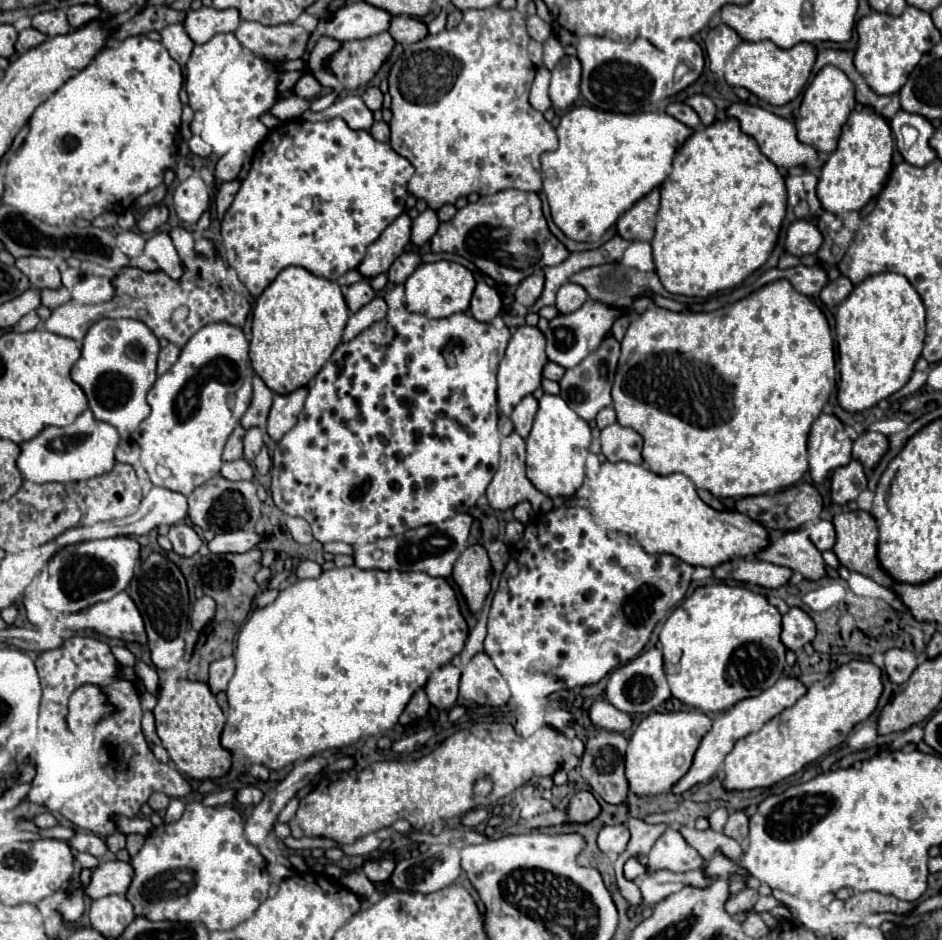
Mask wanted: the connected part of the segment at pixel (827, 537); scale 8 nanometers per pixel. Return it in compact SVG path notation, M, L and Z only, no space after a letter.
M817 521L809 527L809 539L819 551L827 551L835 543L835 527L831 521Z

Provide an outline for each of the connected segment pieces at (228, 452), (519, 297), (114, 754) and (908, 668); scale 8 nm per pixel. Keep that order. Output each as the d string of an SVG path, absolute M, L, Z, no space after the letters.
M237 425L225 445L223 461L235 461L235 459L243 457L243 435L245 435L245 429L241 425Z
M537 271L535 275L529 275L527 279L523 279L515 289L515 301L525 305L525 307L531 307L543 291L543 281L545 281L545 277L543 277L541 271Z
M71 637L63 643L63 647L55 651L45 651L35 659L37 673L41 677L43 687L43 699L39 709L39 727L41 735L43 731L51 731L49 735L57 735L57 739L67 739L67 701L75 689L81 685L97 685L105 697L107 703L113 705L113 713L101 719L95 725L93 743L97 751L107 749L107 759L101 761L97 767L93 767L97 781L95 785L81 793L71 797L63 803L59 813L69 819L77 829L85 829L91 833L97 833L101 837L109 837L117 831L113 817L125 815L125 817L137 817L141 805L149 799L153 791L163 791L169 797L183 799L191 785L189 781L173 767L161 763L155 759L153 751L149 749L149 743L141 729L141 717L143 709L139 705L139 689L135 681L127 681L117 677L117 659L111 653L111 647L99 639L93 637Z
M889 649L885 653L885 673L891 683L897 683L897 685L905 683L915 671L915 667L917 667L917 659L911 651Z

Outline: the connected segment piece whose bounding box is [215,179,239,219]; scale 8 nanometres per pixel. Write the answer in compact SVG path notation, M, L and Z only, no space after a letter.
M237 179L221 183L221 187L219 187L217 195L215 195L215 207L217 207L219 219L225 215L225 211L227 211L229 205L233 203L233 197L235 197L237 191L239 191L239 181L237 181Z

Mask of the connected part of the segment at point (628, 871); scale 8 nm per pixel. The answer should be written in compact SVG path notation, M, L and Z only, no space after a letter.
M629 857L623 865L623 875L629 881L637 881L641 875L647 875L647 873L649 873L649 869L647 869L647 865L641 863L641 857Z

